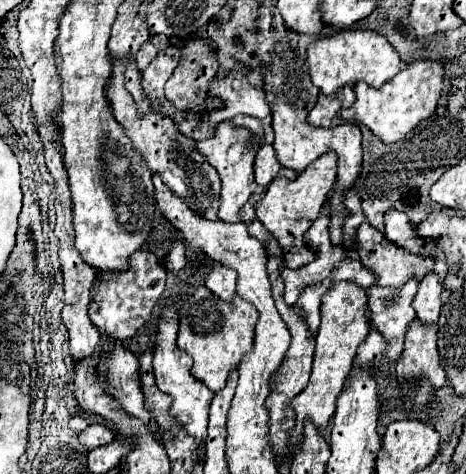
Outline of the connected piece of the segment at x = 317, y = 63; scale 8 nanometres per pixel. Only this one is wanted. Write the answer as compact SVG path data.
M344 30L330 38L322 38L308 46L308 64L314 86L324 96L336 96L340 88L356 82L366 82L370 88L380 88L384 82L392 80L402 68L398 52L390 42L372 30Z

